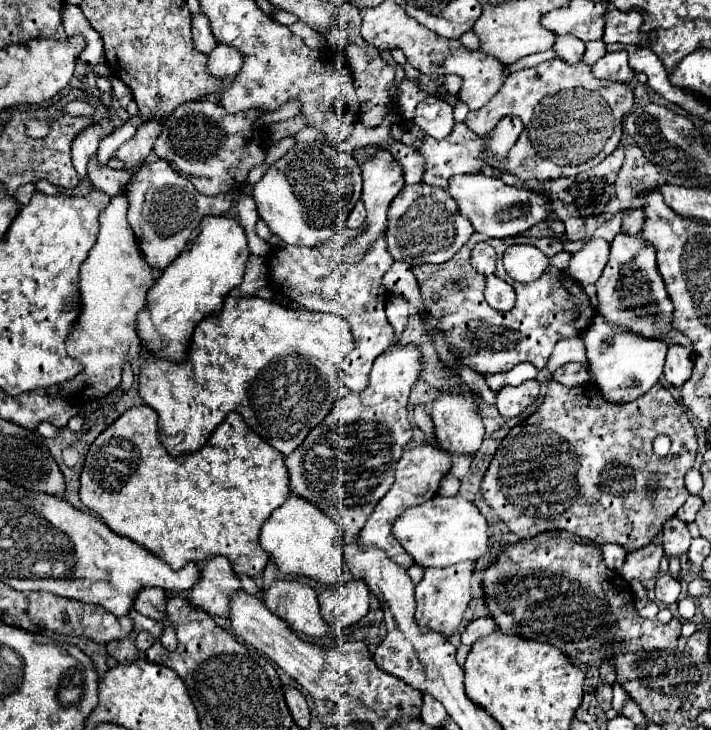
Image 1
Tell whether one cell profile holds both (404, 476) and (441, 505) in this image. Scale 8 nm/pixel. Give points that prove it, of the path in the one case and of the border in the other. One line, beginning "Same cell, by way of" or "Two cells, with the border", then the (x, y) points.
Two cells, with the border (416, 563), (411, 554), (395, 538), (392, 529), (397, 518), (405, 510), (428, 502), (438, 493)

